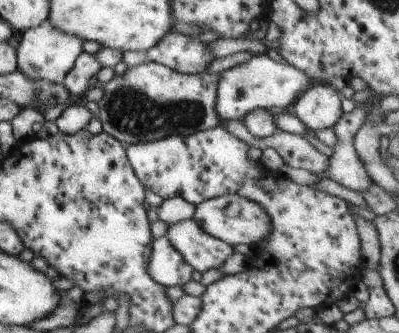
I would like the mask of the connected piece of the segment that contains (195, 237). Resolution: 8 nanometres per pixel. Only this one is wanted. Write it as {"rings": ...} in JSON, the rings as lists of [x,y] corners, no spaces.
{"rings":[[[191,218],[169,225],[164,236],[200,274],[210,268],[220,268],[234,253],[229,244],[204,232]]]}

